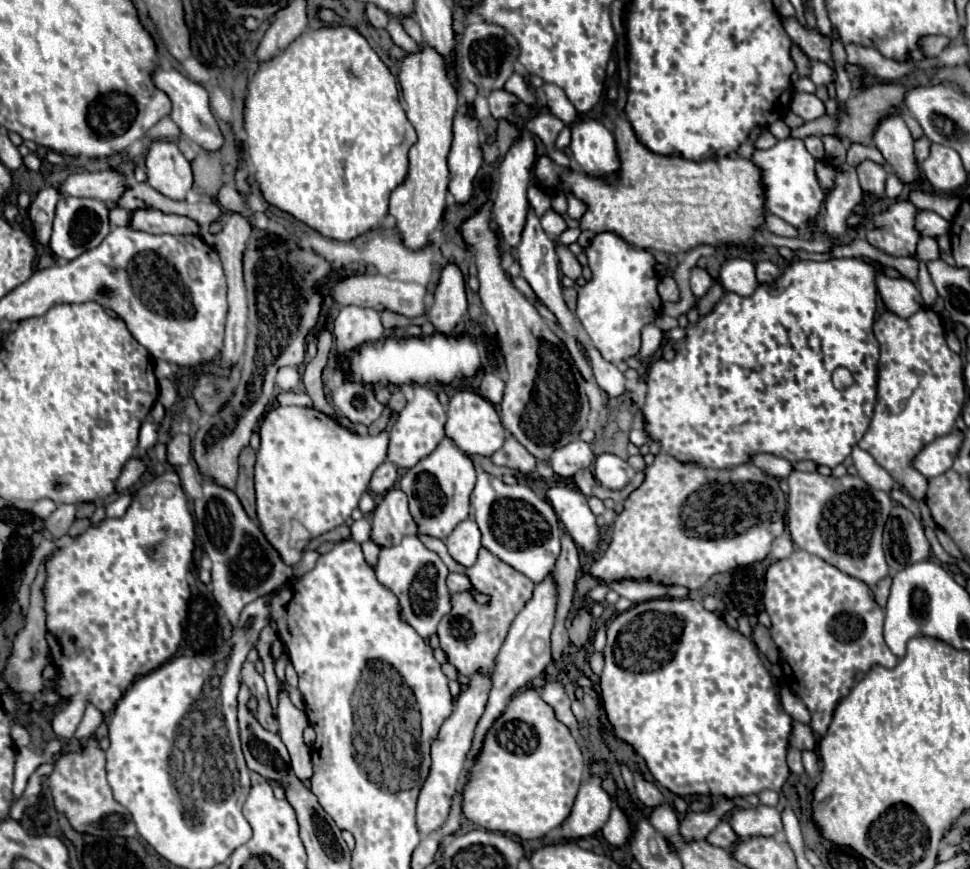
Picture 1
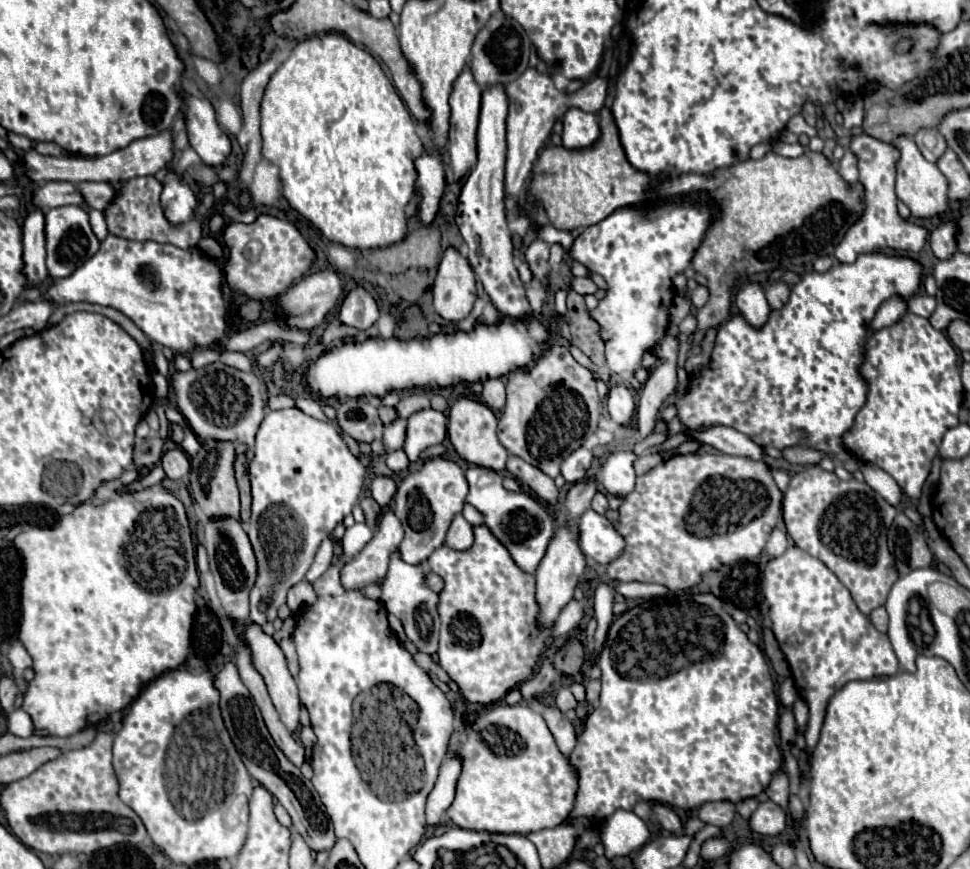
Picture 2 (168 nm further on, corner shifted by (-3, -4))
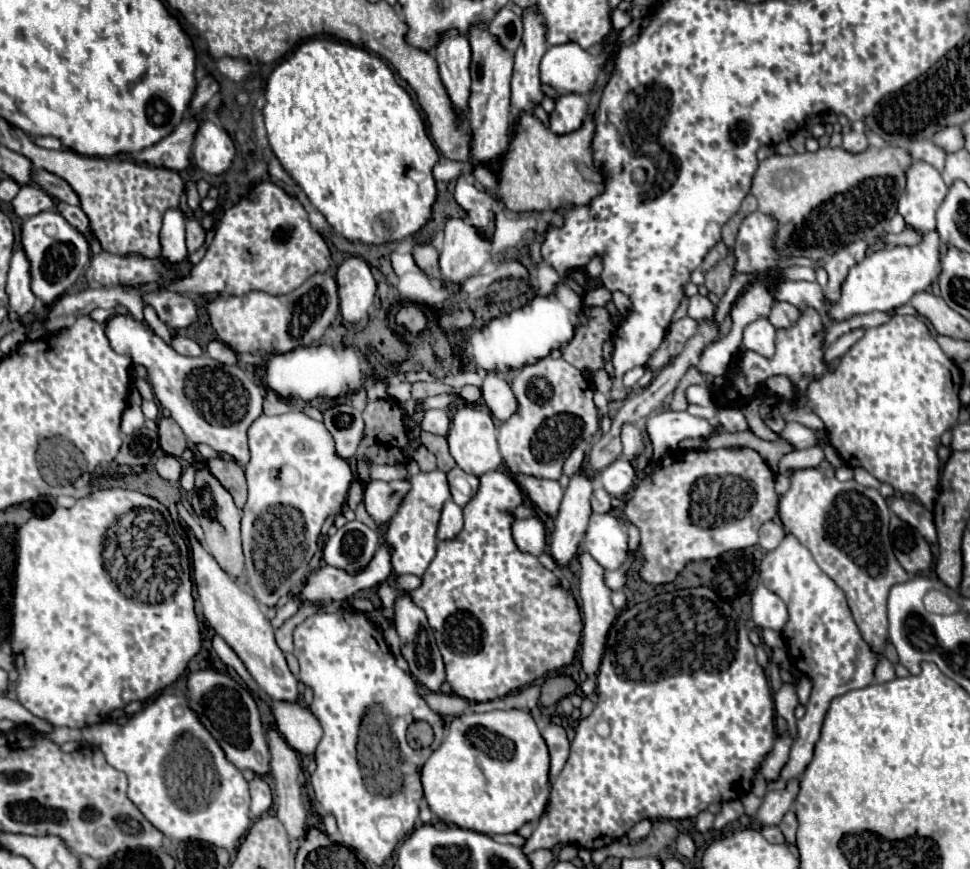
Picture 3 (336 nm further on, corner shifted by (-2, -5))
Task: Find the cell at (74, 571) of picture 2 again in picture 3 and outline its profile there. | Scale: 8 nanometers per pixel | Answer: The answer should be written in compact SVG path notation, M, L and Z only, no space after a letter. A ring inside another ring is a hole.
M124 488L94 490L76 500L72 508L54 508L52 514L44 518L30 518L18 529L16 541L18 557L12 616L12 652L20 674L16 694L18 702L34 716L44 718L54 726L68 728L84 728L104 722L112 710L124 708L134 700L150 700L176 682L184 674L190 658L200 652L202 638L192 598L188 546L168 510L158 500ZM134 508L152 508L160 512L168 524L166 534L170 536L174 594L156 604L126 598L104 572L104 532Z

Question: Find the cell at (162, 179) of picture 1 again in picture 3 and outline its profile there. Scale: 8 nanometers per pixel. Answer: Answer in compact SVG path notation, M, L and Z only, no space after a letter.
M168 210L164 214L164 224L160 230L160 258L166 258L170 264L180 264L186 258L186 242L184 242L184 214L176 210Z

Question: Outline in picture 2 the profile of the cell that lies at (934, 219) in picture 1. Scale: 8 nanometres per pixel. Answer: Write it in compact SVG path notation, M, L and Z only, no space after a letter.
M851 135L849 151L857 157L859 167L859 183L863 185L863 213L851 229L847 229L843 241L835 249L835 257L841 263L853 263L857 255L879 251L879 249L893 249L893 251L907 251L917 253L927 243L929 231L923 225L915 225L903 221L897 213L897 195L895 195L895 161L899 159L899 151L891 143L873 141L869 135Z

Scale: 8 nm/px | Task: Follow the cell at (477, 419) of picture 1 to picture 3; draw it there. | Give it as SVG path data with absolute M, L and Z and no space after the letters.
M466 404L456 410L446 440L450 446L450 454L456 460L456 466L468 474L480 476L484 472L496 470L502 464L502 456L500 456L498 442L496 442L496 426L492 422L492 416L478 406Z

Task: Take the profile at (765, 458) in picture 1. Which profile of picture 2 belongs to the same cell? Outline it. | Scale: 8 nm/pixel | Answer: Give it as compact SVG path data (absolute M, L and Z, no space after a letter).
M711 427L705 431L687 431L689 435L693 435L697 441L703 441L707 445L717 447L721 453L727 455L739 455L739 457L747 457L753 461L763 461L765 459L765 451L755 445L747 435L739 433L737 429L731 427Z

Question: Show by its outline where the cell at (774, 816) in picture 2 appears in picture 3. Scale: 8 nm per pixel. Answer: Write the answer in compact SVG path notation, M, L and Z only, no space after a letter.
M788 782L784 790L768 792L762 800L758 814L756 814L758 822L768 824L768 826L780 824L782 816L792 808L792 802L796 798L796 786L798 786L798 782Z

